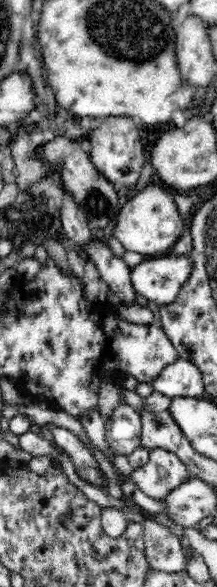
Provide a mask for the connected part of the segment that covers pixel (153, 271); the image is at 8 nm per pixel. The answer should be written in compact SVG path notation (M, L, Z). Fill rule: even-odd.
M185 255L145 257L130 269L131 285L138 296L157 307L173 304L181 284L189 277L190 261Z

